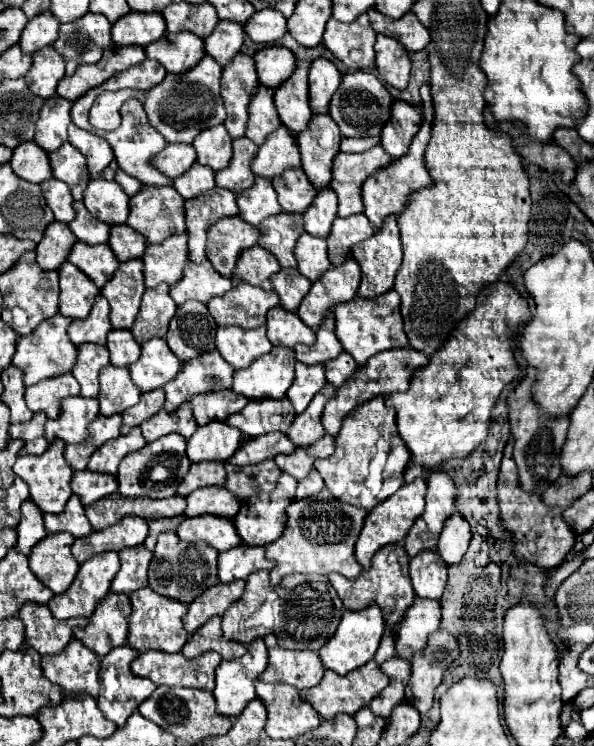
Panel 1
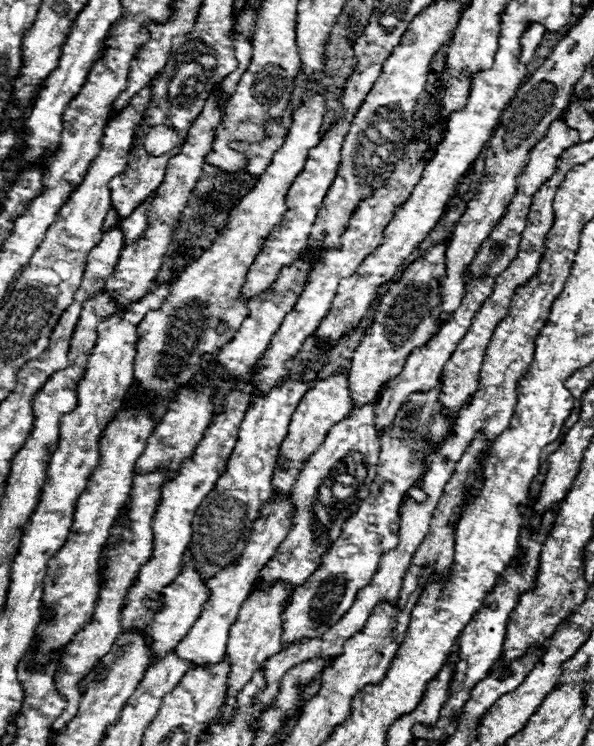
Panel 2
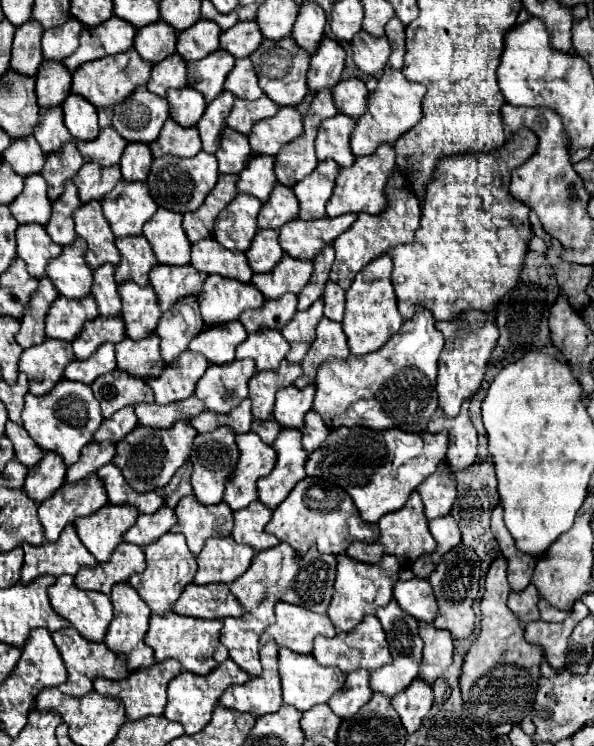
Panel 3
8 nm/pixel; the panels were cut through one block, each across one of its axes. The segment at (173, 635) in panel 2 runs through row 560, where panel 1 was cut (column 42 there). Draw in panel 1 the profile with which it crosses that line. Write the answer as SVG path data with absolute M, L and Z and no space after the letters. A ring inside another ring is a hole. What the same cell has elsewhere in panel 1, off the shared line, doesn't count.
M48 178L40 184L42 192L44 192L44 198L46 198L46 204L50 206L50 210L54 212L54 218L60 220L60 222L72 222L76 212L72 208L72 196L70 196L70 188L66 182L62 180L56 180L56 178Z

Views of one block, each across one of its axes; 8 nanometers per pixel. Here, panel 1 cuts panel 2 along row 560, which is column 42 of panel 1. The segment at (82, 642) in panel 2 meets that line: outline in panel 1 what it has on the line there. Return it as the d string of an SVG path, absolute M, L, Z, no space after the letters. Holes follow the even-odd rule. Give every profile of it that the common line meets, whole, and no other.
M52 96L44 102L36 124L34 140L46 152L54 152L56 148L60 148L60 144L68 140L68 126L72 124L70 108L72 108L72 102L62 96Z

